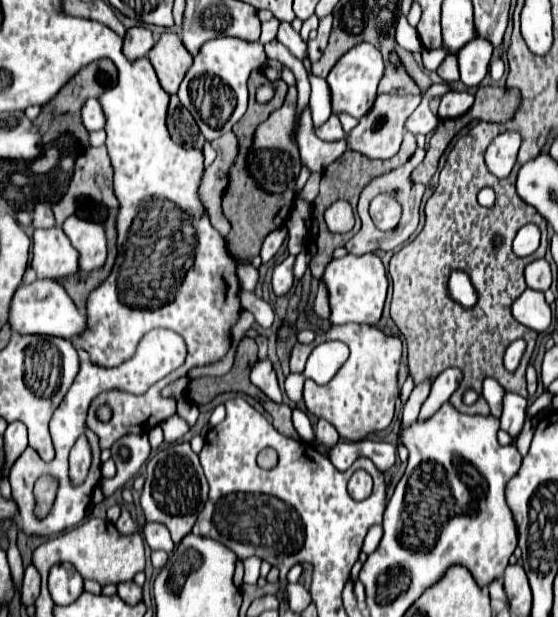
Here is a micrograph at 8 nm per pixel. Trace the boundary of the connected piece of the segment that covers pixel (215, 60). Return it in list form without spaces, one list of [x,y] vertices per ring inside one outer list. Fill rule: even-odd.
[[[218,38],[202,44],[198,56],[190,70],[186,72],[180,88],[178,98],[182,106],[194,116],[200,132],[206,140],[214,140],[232,130],[232,126],[244,116],[248,104],[248,76],[252,70],[262,68],[266,62],[264,46],[260,42],[244,42],[238,38]]]

